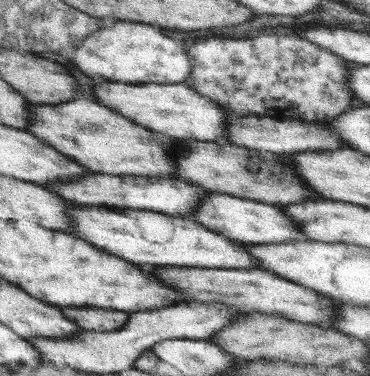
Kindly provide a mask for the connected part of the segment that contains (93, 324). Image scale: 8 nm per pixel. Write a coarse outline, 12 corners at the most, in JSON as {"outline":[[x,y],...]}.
{"outline":[[62,306],[68,319],[88,331],[112,332],[130,320],[126,311]]}

